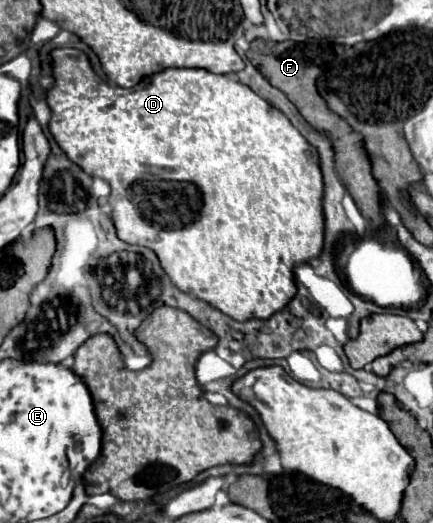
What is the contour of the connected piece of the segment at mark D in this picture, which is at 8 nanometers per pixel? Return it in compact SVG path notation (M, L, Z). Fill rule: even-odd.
M60 47L52 53L52 77L54 85L46 91L46 103L50 107L48 129L66 157L76 163L84 173L92 177L100 177L110 185L108 203L112 205L112 221L116 227L116 235L124 243L150 247L164 267L170 281L184 293L206 301L214 309L236 321L248 319L268 319L268 315L286 307L288 299L296 293L294 273L292 269L298 263L306 263L320 255L324 245L324 215L322 215L322 173L316 159L316 149L298 133L298 129L286 119L282 111L276 111L270 103L260 99L250 87L244 83L228 79L226 75L214 75L204 69L162 69L150 75L148 83L142 79L138 85L124 89L118 85L110 85L102 81L94 69L90 67L86 55L72 47Z

